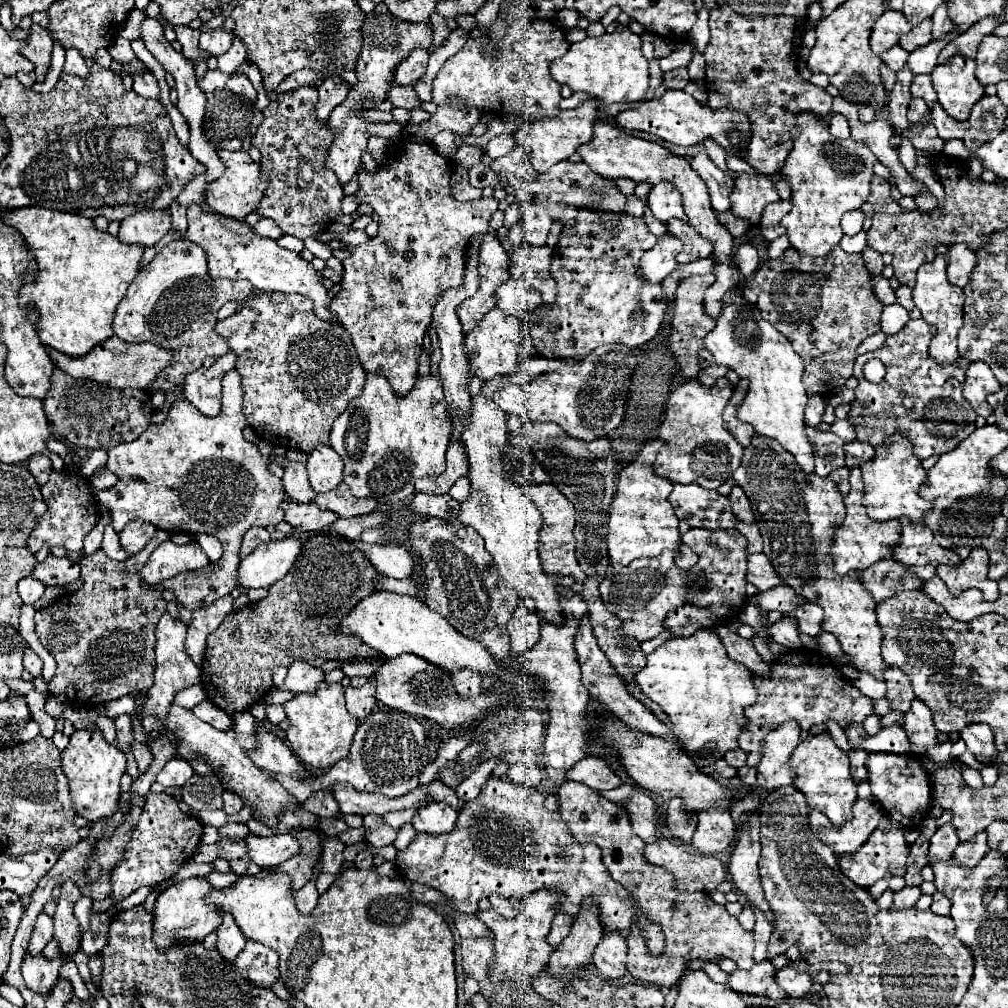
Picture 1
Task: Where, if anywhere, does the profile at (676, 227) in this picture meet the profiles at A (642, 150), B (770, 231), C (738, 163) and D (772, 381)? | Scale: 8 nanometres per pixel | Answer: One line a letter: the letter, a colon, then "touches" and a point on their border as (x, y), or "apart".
A: touches (702, 235)
B: apart
C: apart
D: apart

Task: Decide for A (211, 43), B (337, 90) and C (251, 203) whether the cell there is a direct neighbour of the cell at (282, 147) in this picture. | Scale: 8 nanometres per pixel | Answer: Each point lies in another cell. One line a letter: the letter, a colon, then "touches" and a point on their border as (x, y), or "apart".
A: apart
B: touches (314, 109)
C: touches (264, 188)

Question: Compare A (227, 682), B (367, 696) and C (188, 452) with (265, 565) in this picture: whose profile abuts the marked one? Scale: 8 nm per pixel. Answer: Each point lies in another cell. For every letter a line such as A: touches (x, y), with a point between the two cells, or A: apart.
A: touches (290, 568)
B: apart
C: touches (237, 573)

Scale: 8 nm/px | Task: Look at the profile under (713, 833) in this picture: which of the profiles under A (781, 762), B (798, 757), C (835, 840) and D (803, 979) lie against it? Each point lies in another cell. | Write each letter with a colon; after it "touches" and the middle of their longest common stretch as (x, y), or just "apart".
A: apart
B: apart
C: apart
D: apart

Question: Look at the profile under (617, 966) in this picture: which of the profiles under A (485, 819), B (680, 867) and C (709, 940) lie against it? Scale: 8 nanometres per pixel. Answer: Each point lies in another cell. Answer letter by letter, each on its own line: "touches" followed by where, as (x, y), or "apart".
A: touches (616, 930)
B: apart
C: touches (626, 954)

